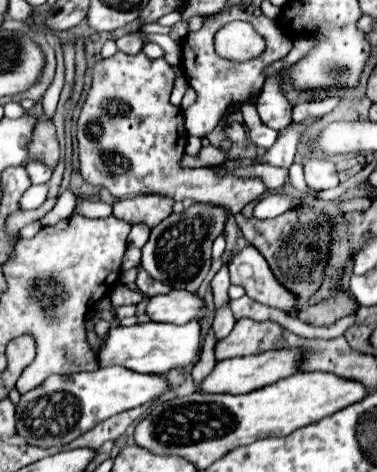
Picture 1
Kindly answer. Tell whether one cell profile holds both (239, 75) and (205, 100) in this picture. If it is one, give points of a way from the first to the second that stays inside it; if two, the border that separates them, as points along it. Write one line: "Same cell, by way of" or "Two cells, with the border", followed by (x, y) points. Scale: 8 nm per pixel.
Same cell, by way of (223, 83)

